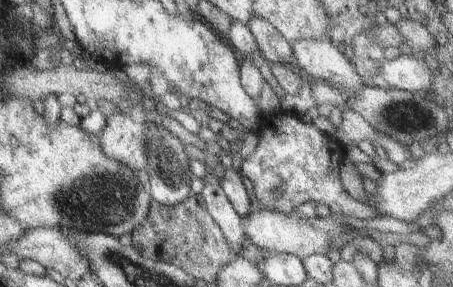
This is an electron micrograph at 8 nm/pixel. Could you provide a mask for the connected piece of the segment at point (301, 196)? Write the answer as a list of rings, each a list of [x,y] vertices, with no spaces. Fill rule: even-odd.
[[[289,110],[262,114],[256,133],[260,138],[253,152],[242,160],[241,174],[252,181],[254,196],[261,207],[291,215],[293,208],[310,200],[313,204],[329,204],[333,214],[356,220],[378,216],[374,207],[357,202],[343,190],[338,166],[345,158],[344,147],[333,136],[320,133],[311,123],[304,123]],[[277,188],[281,194],[275,198],[272,193]]]

